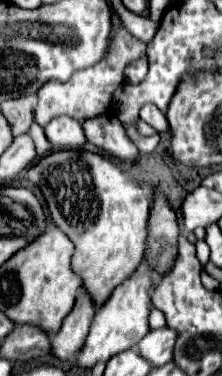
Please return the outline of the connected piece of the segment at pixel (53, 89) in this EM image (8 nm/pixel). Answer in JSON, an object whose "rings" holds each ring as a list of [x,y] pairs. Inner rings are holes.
{"rings":[[[125,28],[117,30],[109,42],[107,56],[103,60],[99,60],[99,64],[75,72],[67,82],[49,80],[47,84],[43,84],[43,88],[39,88],[39,94],[37,94],[39,102],[35,106],[35,122],[39,126],[45,126],[51,118],[61,116],[61,114],[67,114],[67,116],[83,122],[87,118],[105,114],[107,110],[111,110],[111,96],[113,96],[115,88],[123,82],[125,66],[141,56],[145,56],[145,44],[139,42],[135,36],[131,36]]]}

